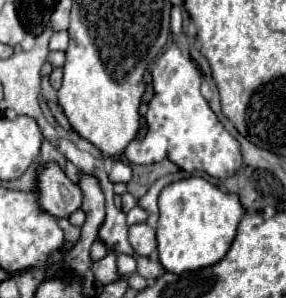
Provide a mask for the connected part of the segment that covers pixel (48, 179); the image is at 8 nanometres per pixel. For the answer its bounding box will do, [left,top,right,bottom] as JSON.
[38,163,82,217]

